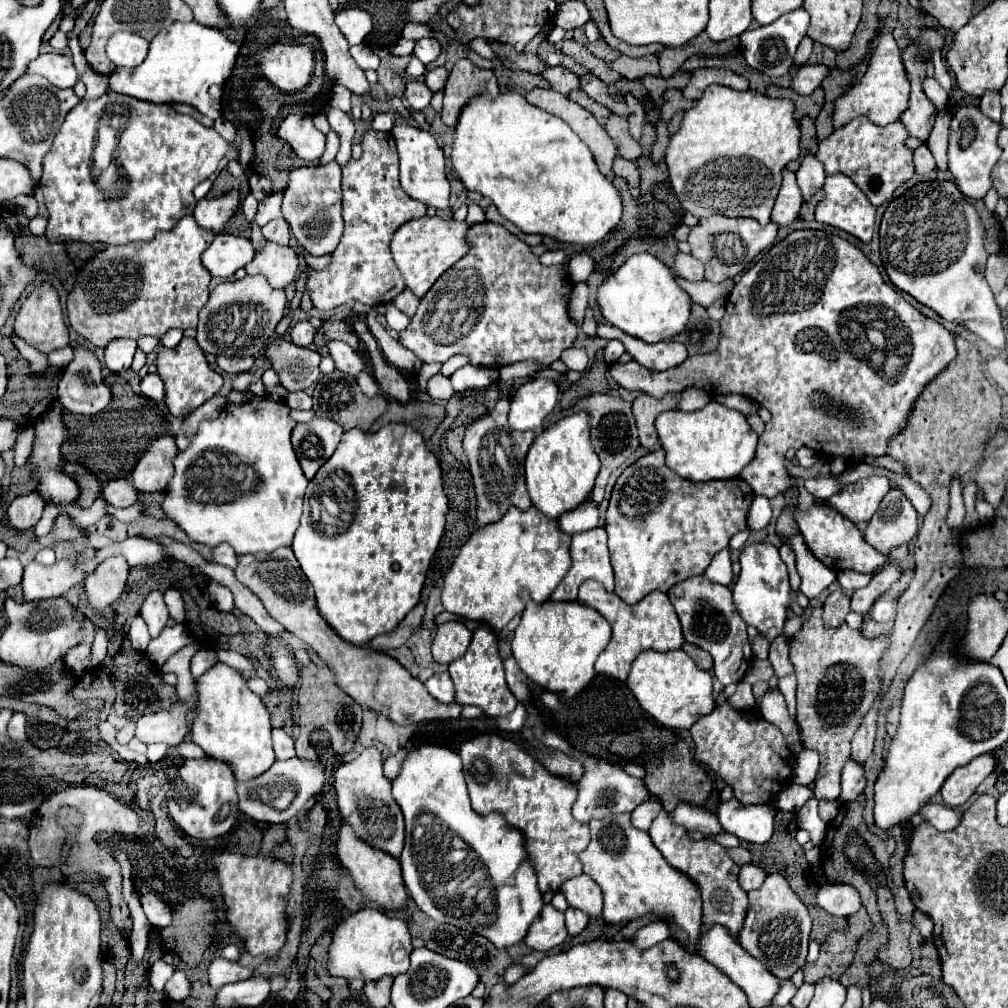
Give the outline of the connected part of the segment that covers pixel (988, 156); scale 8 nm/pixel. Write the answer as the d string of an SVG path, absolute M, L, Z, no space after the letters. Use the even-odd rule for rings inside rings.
M962 105L952 115L950 125L950 147L948 147L948 169L952 171L958 189L970 197L970 199L982 199L988 189L992 187L990 171L1000 159L1000 145L998 145L998 133L1002 125L986 117L980 107L976 105Z

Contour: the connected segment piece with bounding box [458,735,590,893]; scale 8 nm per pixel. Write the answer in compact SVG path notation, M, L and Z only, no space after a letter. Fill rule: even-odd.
M476 735L460 745L458 755L464 765L462 771L472 807L482 815L502 811L508 825L524 833L526 849L536 867L542 893L550 889L558 891L566 879L582 873L578 855L590 843L590 829L572 817L572 805L578 791L574 781L550 773L514 741L500 735Z

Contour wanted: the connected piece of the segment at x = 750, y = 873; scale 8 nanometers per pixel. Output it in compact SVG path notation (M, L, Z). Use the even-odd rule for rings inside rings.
M748 863L748 865L742 865L740 867L738 883L740 883L740 887L744 891L754 891L754 889L758 889L764 883L764 877L766 877L766 873L760 867Z

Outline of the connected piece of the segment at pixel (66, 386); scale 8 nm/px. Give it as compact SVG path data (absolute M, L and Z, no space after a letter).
M84 345L74 347L74 359L64 369L64 375L62 375L60 383L58 383L58 401L68 411L72 411L76 415L98 415L112 401L110 387L104 383L102 365L100 365L98 357L94 355L94 351L90 351L88 347L84 347Z

